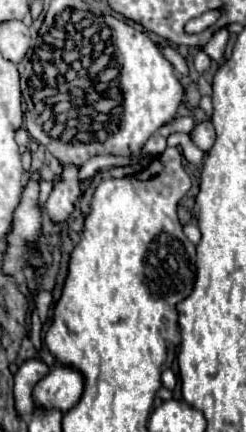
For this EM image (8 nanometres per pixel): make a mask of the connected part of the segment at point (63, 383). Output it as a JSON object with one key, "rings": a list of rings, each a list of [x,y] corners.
{"rings":[[[54,363],[50,367],[50,373],[36,383],[32,391],[32,401],[38,409],[58,409],[66,413],[80,401],[82,389],[84,381],[80,373],[76,373],[76,369]]]}

